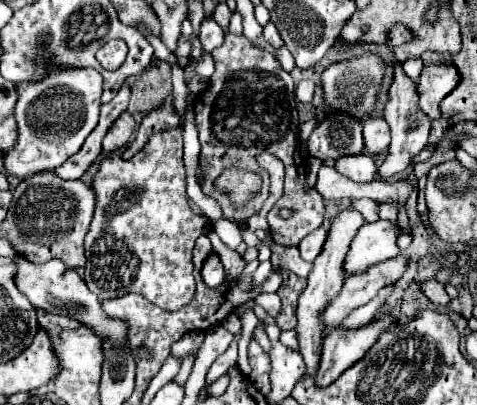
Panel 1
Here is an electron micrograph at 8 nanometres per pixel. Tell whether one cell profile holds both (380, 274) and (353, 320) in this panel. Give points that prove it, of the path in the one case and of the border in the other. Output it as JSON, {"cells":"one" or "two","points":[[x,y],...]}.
{"cells":"two","points":[[334,328],[342,323],[354,309],[369,303],[382,288],[386,288],[389,285],[393,286]]}

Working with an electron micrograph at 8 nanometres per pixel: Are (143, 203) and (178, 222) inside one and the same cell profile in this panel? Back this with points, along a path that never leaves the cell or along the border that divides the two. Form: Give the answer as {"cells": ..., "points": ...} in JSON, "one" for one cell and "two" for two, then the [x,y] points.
{"cells":"one","points":[[170,226]]}

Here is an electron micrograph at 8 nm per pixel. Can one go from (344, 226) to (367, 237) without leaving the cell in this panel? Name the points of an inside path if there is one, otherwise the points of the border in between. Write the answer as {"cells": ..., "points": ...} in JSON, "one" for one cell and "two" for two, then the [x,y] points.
{"cells":"two","points":[[346,278],[342,270],[343,261],[345,260],[347,253],[349,252],[351,243],[353,242],[355,235],[357,235],[358,230],[366,223]]}

